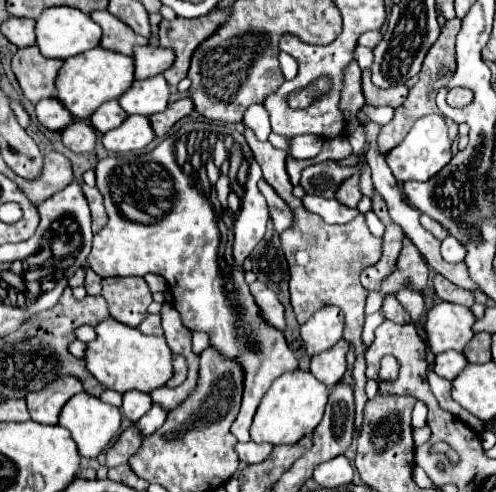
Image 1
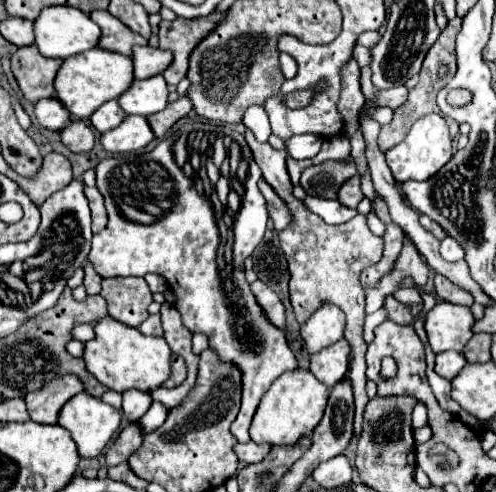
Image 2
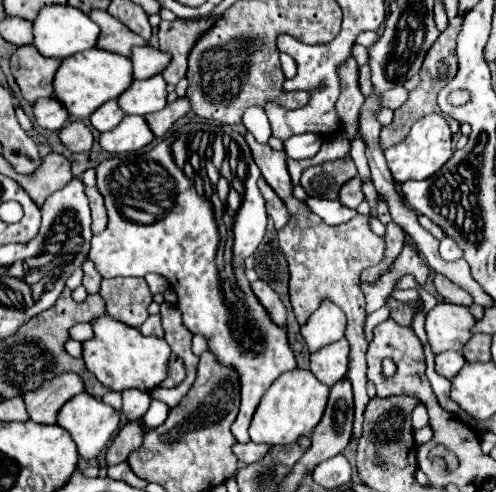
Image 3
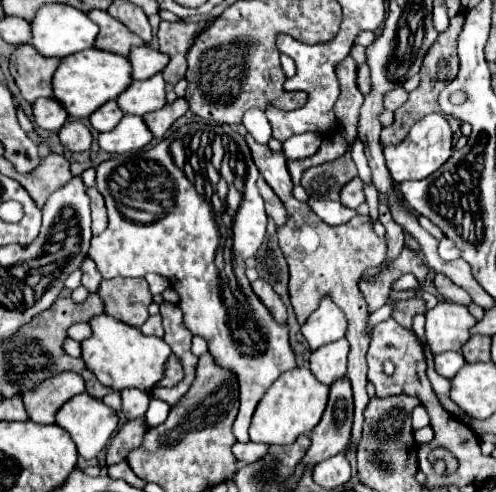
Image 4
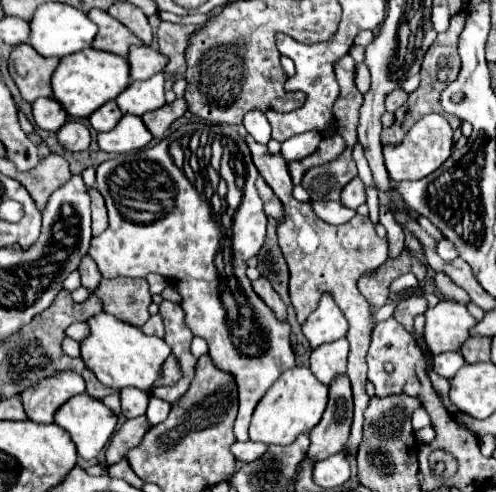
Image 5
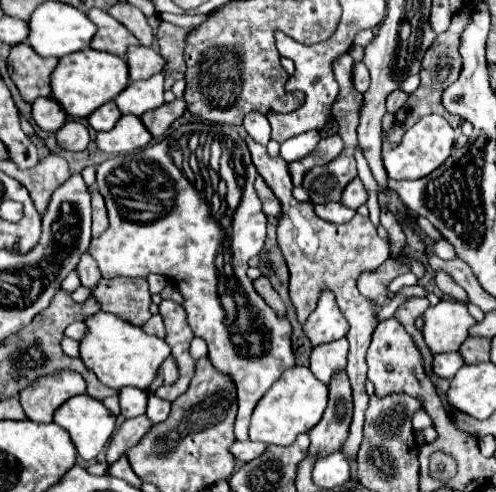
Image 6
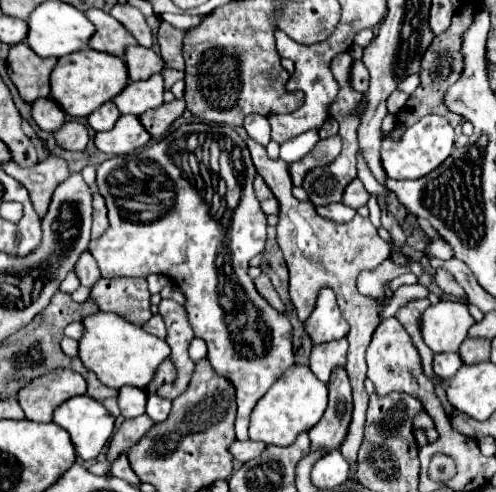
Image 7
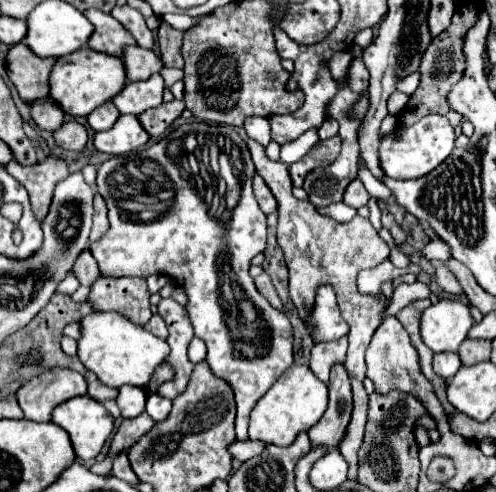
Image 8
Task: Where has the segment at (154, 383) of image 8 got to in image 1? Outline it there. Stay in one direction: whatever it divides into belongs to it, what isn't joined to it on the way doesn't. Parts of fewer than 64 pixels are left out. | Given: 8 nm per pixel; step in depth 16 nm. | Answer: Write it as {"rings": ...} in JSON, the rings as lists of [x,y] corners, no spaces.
{"rings":[[[173,354],[172,361],[174,361],[174,373],[165,385],[170,388],[180,385],[186,379],[188,372],[187,363],[183,356]]]}

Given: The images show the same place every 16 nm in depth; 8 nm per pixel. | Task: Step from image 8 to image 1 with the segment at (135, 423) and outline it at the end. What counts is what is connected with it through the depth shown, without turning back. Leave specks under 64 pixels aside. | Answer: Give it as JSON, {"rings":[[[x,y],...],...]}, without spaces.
{"rings":[[[132,424],[130,428],[126,428],[118,440],[112,444],[112,448],[106,452],[106,466],[112,468],[112,466],[120,466],[120,464],[126,464],[128,458],[140,448],[142,444],[142,436],[140,436],[140,430]]]}

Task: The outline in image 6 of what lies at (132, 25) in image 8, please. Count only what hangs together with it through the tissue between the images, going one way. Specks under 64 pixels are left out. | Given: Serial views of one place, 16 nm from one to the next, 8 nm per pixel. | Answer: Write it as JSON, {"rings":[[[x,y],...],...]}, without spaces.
{"rings":[[[124,2],[124,4],[114,4],[112,8],[110,8],[110,14],[120,22],[120,24],[124,24],[136,38],[138,38],[138,42],[142,44],[142,46],[152,46],[152,30],[150,30],[150,26],[148,26],[148,22],[146,22],[146,18],[144,18],[144,14],[138,10],[138,8],[134,8],[134,6],[130,6],[128,2]]]}

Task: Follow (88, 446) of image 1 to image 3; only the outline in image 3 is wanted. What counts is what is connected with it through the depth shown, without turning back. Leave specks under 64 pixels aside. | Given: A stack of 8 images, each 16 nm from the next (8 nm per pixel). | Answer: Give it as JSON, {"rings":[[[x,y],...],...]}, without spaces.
{"rings":[[[86,392],[82,394],[76,394],[72,400],[68,400],[60,412],[58,412],[58,426],[62,426],[64,430],[70,432],[72,440],[76,442],[78,446],[78,454],[86,460],[92,460],[100,454],[100,450],[110,442],[110,438],[114,436],[116,428],[118,428],[118,422],[120,422],[120,416],[114,408],[106,406],[102,400],[98,398],[92,398],[88,396]]]}

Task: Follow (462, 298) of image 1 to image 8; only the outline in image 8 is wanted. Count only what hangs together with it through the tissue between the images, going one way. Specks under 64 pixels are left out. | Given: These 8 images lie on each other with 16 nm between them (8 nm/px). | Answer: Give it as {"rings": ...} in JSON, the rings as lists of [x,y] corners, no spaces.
{"rings":[[[440,264],[440,268],[436,268],[436,280],[442,286],[442,290],[452,296],[458,296],[462,292],[456,276],[452,276],[452,272],[448,272],[448,268],[444,268],[442,264]]]}

